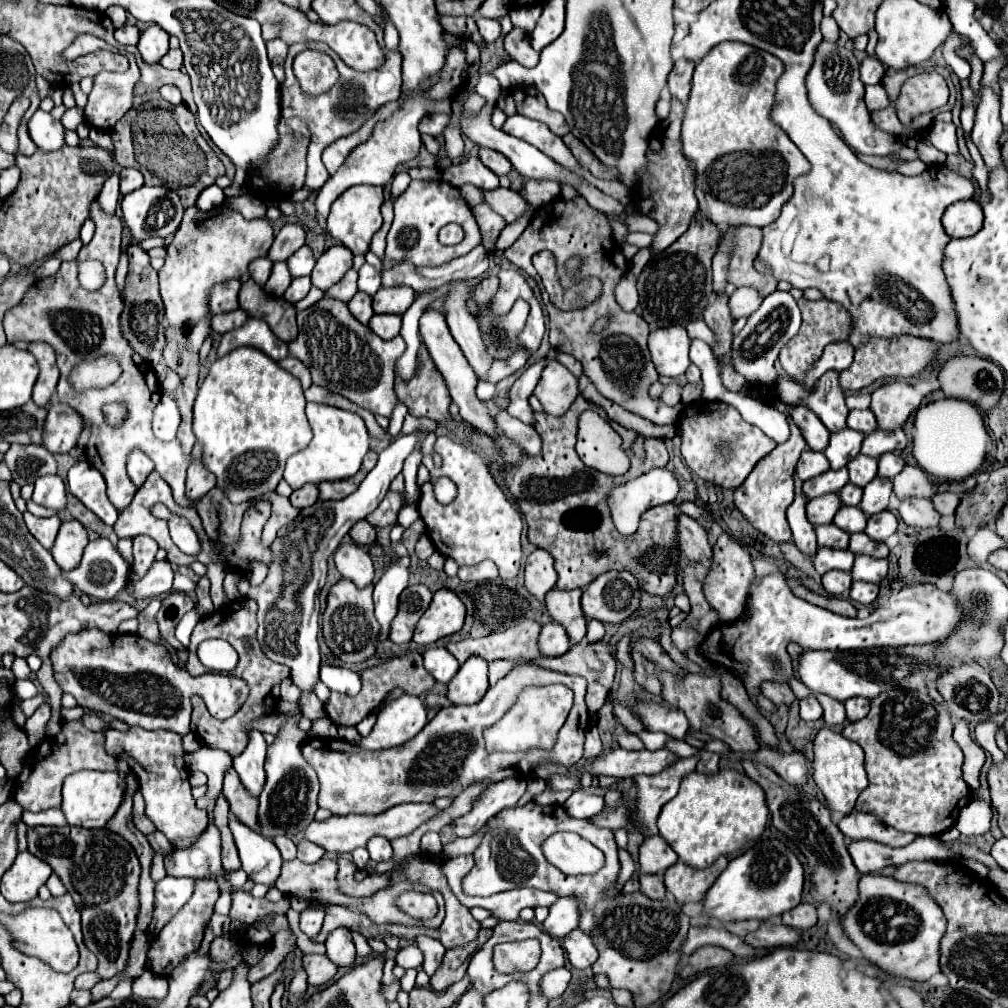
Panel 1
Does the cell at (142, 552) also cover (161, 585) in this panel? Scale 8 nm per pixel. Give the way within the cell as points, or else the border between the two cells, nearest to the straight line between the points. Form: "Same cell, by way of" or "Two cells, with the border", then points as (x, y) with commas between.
Two cells, with the border (129, 584), (134, 584), (135, 582), (138, 582), (147, 573), (147, 570), (149, 570), (149, 568), (153, 565), (153, 562), (155, 561)

